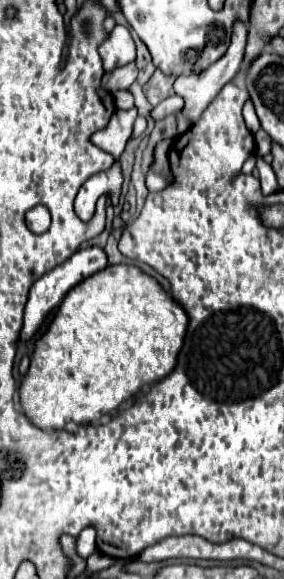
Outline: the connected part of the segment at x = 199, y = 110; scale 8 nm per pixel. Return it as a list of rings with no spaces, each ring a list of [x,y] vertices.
[[[244,23],[234,25],[232,43],[230,43],[230,47],[228,47],[228,51],[226,51],[226,55],[224,55],[222,59],[218,59],[214,65],[210,65],[208,69],[204,69],[204,71],[198,73],[198,75],[188,75],[188,77],[178,77],[178,79],[176,79],[174,91],[176,91],[176,95],[180,95],[180,97],[184,99],[184,109],[182,109],[182,113],[184,113],[184,117],[186,117],[192,125],[202,117],[202,113],[204,113],[206,107],[214,101],[214,97],[220,93],[220,89],[240,73],[242,63],[244,63],[244,53],[246,53],[246,51],[244,51],[244,49],[246,49],[246,37],[248,37],[246,25],[244,25]]]

